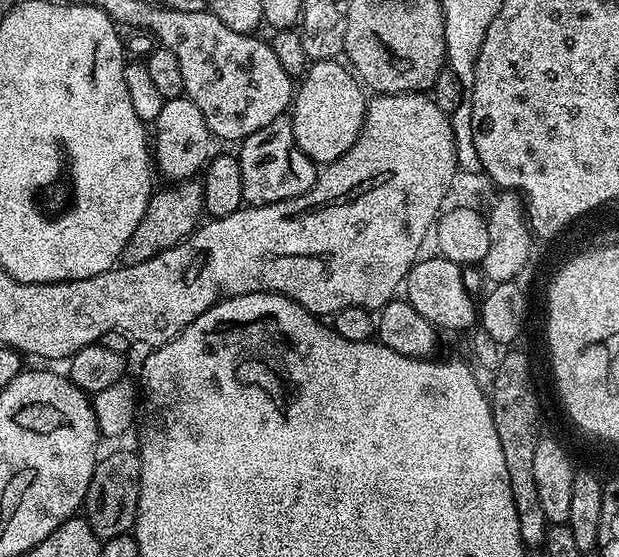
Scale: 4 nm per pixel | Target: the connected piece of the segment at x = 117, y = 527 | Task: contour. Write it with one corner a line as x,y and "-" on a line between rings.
135,450
112,451
108,456
97,462
94,473
90,477
90,489
84,498
83,514
86,516
90,529
101,541
107,541
119,535
129,534
135,528
138,513
138,493
140,492
140,457

